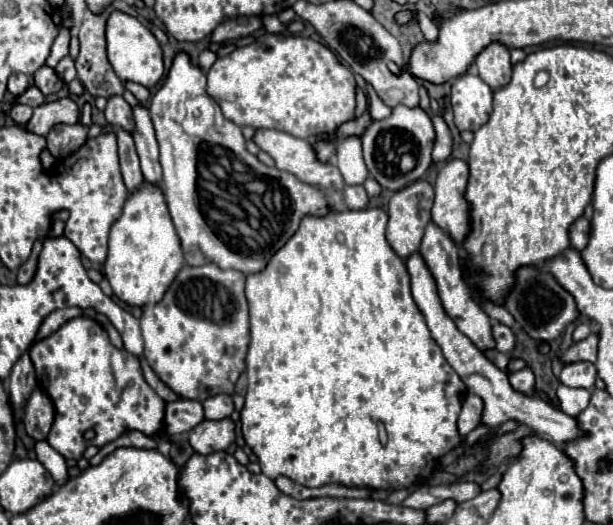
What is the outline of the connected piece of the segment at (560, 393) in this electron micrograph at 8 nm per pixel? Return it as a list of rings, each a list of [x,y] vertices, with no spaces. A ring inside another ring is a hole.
[[[560,385],[556,391],[558,403],[560,403],[560,411],[568,413],[570,417],[576,417],[580,411],[584,411],[588,407],[590,401],[590,391],[586,389],[570,389],[566,385]]]

